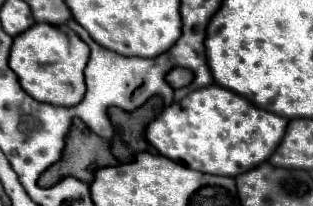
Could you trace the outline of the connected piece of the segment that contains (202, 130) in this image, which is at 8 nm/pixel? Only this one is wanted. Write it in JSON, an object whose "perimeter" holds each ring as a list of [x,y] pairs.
{"perimeter":[[[214,83],[214,85],[192,91],[180,103],[172,103],[158,119],[154,119],[148,125],[146,139],[160,151],[160,155],[164,155],[180,165],[186,165],[194,171],[236,177],[240,171],[248,171],[270,159],[272,151],[276,151],[276,147],[280,145],[280,139],[284,137],[286,125],[288,125],[288,121],[284,117],[272,115],[270,111],[264,111],[264,109],[248,103],[248,99],[244,99],[224,87],[218,87]]]}

